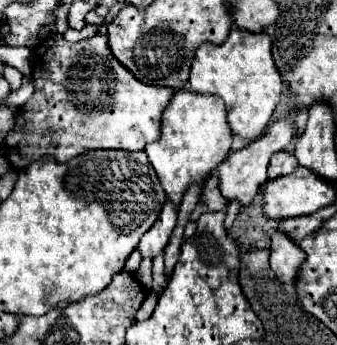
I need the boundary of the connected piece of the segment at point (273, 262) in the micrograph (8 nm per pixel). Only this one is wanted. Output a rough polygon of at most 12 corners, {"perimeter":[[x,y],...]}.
{"perimeter":[[272,234],[270,266],[276,278],[296,282],[306,254],[286,234]]}

